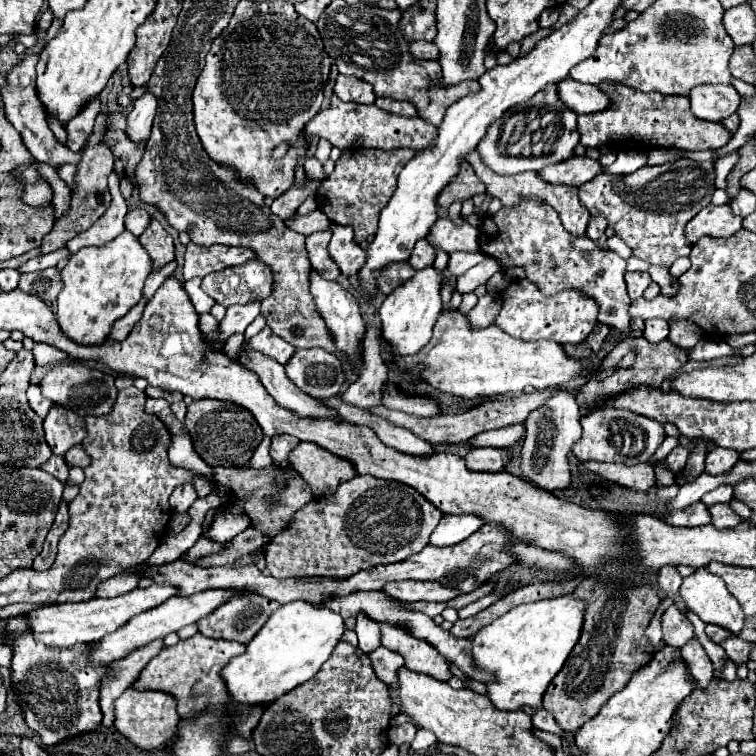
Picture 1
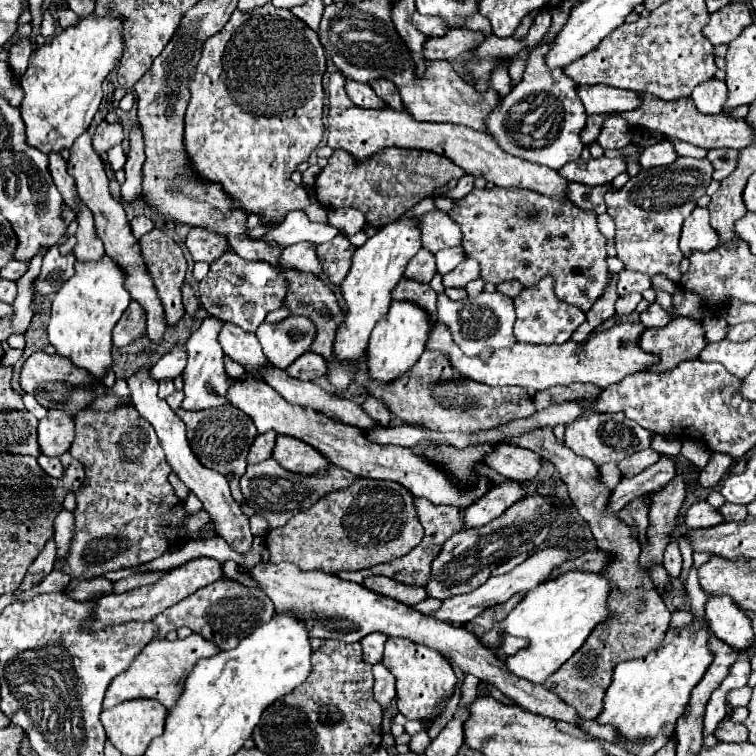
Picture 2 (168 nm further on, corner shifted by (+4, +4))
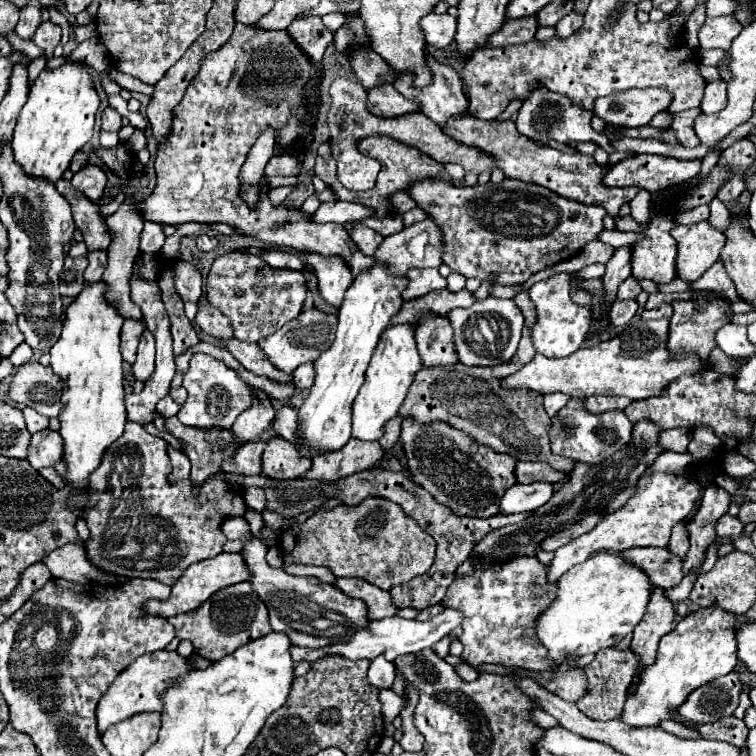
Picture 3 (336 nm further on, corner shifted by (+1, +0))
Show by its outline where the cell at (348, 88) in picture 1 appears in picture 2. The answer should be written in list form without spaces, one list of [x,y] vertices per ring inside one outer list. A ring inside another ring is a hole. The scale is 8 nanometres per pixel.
[[[346,80],[346,92],[350,96],[350,100],[362,108],[382,108],[382,100],[378,100],[378,96],[374,94],[374,90],[370,88],[370,84],[360,84],[354,80]]]

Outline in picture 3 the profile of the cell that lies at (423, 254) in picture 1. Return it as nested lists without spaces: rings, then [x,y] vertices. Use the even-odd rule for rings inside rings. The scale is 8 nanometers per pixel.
[[[413,268],[407,272],[407,288],[401,294],[403,300],[413,300],[417,296],[425,296],[431,290],[443,290],[447,288],[447,280],[435,270],[435,268]]]

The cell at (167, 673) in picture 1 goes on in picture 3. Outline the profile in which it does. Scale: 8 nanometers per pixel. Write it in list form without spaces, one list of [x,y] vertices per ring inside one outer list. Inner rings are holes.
[[[153,652],[149,656],[139,656],[129,668],[125,668],[125,672],[121,672],[121,676],[117,676],[117,680],[109,686],[109,690],[101,696],[99,704],[97,704],[97,730],[99,734],[103,734],[109,726],[127,720],[135,714],[141,712],[159,712],[161,710],[161,694],[165,692],[165,688],[169,688],[169,684],[173,684],[173,680],[181,674],[185,674],[187,670],[191,670],[191,664],[187,658],[181,658],[177,652]]]

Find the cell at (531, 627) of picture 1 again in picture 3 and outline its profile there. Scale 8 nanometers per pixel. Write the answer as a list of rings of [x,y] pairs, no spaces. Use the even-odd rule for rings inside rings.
[[[597,552],[589,556],[585,562],[569,568],[557,580],[557,586],[557,600],[537,618],[537,636],[541,644],[549,650],[549,660],[553,662],[565,662],[567,654],[585,656],[615,646],[619,640],[623,640],[625,634],[633,632],[633,628],[641,622],[647,610],[647,602],[651,598],[651,590],[655,588],[651,580],[645,576],[645,572],[633,562],[621,558],[619,552]]]

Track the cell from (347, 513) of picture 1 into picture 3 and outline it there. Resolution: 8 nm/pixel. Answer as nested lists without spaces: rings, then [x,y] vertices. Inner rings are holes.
[[[369,498],[357,508],[341,504],[333,510],[319,512],[281,534],[279,542],[283,560],[289,564],[325,566],[335,578],[361,578],[381,590],[391,590],[397,584],[425,574],[435,556],[433,538],[423,532],[417,522],[409,520],[397,504],[381,498]]]

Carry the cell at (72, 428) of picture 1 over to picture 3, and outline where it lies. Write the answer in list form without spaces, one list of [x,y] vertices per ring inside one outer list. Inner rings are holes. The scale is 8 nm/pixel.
[[[41,430],[29,440],[27,460],[33,468],[55,466],[61,460],[61,436],[53,430]]]

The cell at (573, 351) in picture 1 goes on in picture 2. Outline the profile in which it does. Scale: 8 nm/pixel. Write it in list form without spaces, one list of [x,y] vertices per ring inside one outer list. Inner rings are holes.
[[[610,284],[610,292],[606,292],[606,296],[602,296],[602,300],[598,300],[598,304],[594,304],[594,308],[590,308],[586,312],[584,324],[578,326],[578,332],[574,332],[574,336],[570,340],[584,342],[594,328],[598,328],[602,322],[606,322],[608,318],[612,318],[614,316],[614,304],[616,304],[616,300],[618,300],[618,292],[616,292],[614,284]]]

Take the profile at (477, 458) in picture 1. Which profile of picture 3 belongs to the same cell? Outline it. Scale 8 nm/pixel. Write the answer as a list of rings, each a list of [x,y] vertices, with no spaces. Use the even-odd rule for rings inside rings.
[[[519,462],[515,468],[515,476],[521,484],[533,484],[537,478],[553,484],[553,482],[567,478],[565,472],[557,472],[557,470],[549,468],[549,464],[537,464],[537,462]]]

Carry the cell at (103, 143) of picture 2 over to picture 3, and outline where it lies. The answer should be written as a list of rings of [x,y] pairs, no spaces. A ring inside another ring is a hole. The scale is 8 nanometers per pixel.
[[[107,106],[103,110],[103,114],[101,114],[101,124],[103,124],[103,130],[115,130],[115,132],[119,132],[121,130],[121,114],[115,108]]]

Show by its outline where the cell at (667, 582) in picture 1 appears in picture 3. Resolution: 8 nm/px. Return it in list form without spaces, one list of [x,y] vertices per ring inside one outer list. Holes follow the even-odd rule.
[[[681,522],[673,528],[669,548],[671,548],[671,552],[677,552],[677,556],[685,558],[685,552],[689,550],[689,532],[685,528],[685,522]]]

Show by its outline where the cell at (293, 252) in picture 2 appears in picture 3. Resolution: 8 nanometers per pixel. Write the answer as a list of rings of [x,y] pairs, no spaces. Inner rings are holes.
[[[267,248],[261,258],[271,266],[271,268],[287,268],[287,270],[303,270],[303,264],[301,260],[287,252],[287,250],[281,250],[281,248]]]

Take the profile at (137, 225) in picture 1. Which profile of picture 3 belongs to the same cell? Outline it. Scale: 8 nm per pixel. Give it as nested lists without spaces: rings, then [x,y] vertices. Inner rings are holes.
[[[145,222],[145,228],[141,232],[141,252],[159,252],[165,242],[163,228],[153,222]]]

